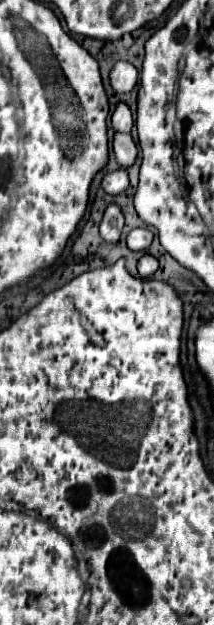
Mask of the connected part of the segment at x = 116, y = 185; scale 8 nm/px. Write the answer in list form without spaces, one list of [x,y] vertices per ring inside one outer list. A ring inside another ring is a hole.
[[[119,168],[119,170],[113,170],[113,172],[107,172],[101,180],[101,188],[115,196],[115,194],[121,194],[125,192],[129,186],[129,176],[127,176],[127,170],[125,168]]]

